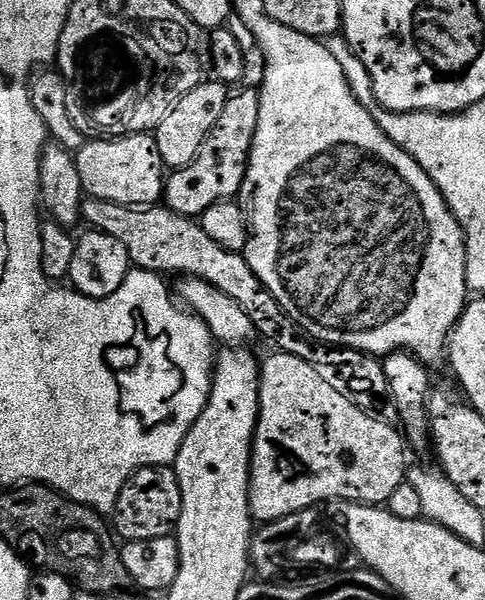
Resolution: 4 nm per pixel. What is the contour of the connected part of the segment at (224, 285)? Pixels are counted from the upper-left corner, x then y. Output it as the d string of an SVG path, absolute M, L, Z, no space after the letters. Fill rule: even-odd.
M90 197L83 200L82 221L91 230L98 230L121 242L128 251L131 266L159 275L178 273L177 275L182 277L204 279L204 283L220 287L224 295L236 299L236 303L244 307L244 315L252 319L255 334L259 338L267 337L268 340L275 341L278 344L275 346L281 352L296 355L296 359L304 359L304 363L316 367L320 375L328 379L328 384L336 387L336 391L340 391L340 395L344 395L344 399L348 399L356 407L378 415L383 412L382 404L385 401L387 404L391 400L390 388L379 358L362 353L359 349L323 345L322 342L307 337L282 310L280 303L276 303L272 291L268 291L268 287L264 287L264 283L256 279L252 267L248 267L245 256L224 251L224 247L220 247L220 243L215 243L195 218L185 217L165 207L117 205L104 199Z

